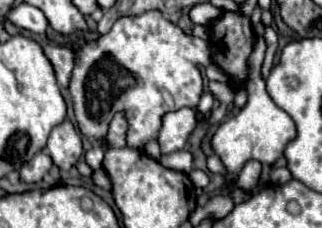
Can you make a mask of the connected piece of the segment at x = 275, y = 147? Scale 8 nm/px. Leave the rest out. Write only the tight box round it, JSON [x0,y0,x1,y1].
[213,34,297,178]

